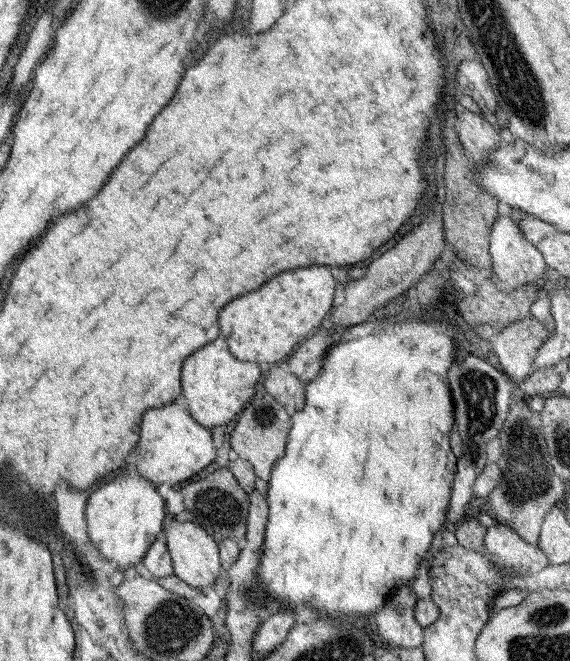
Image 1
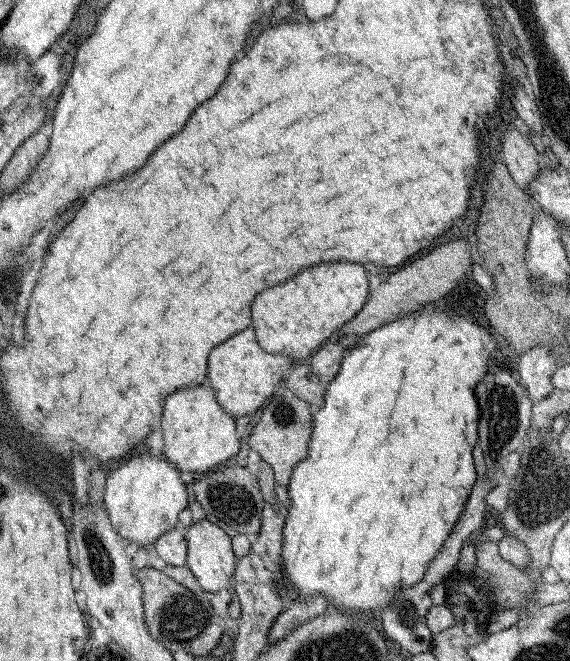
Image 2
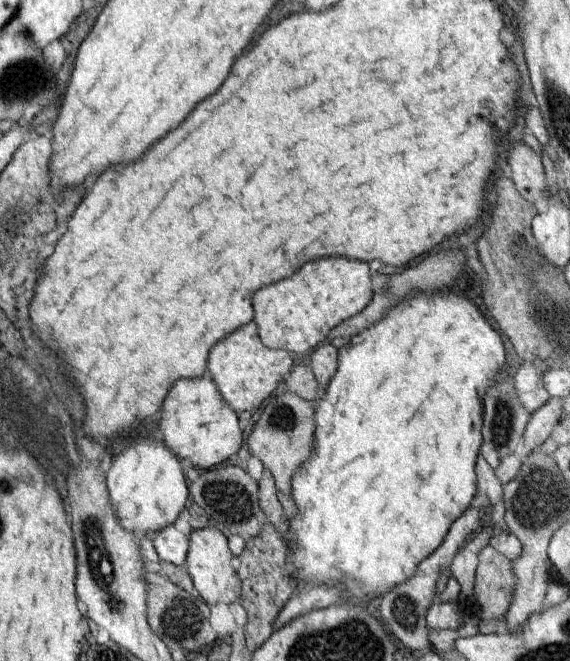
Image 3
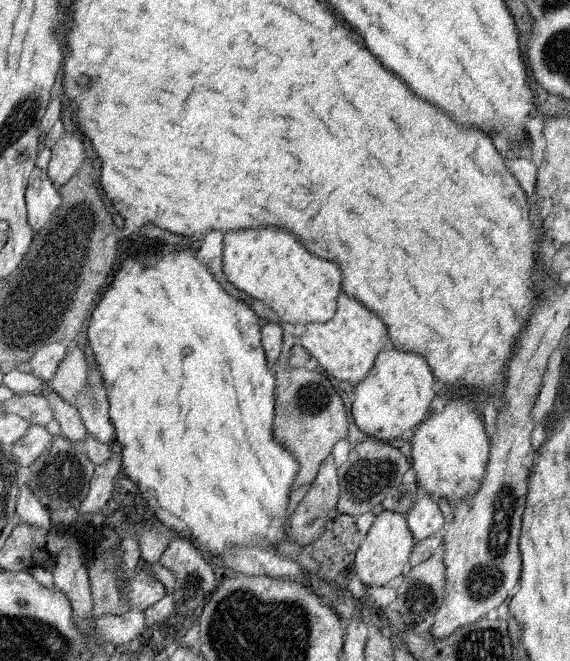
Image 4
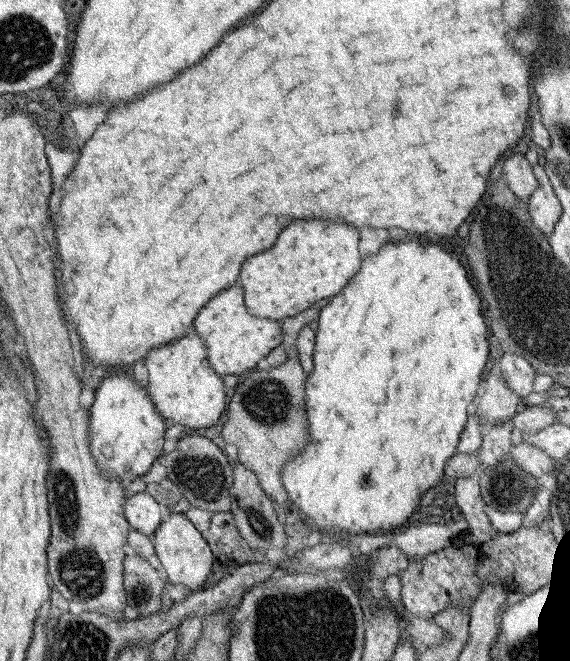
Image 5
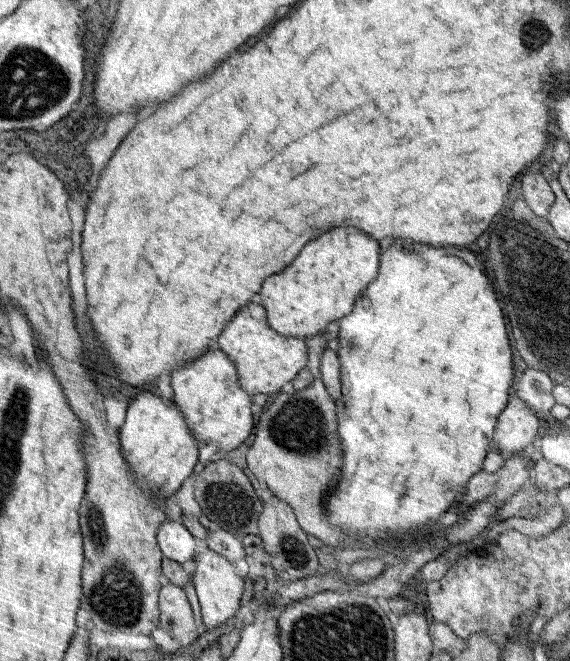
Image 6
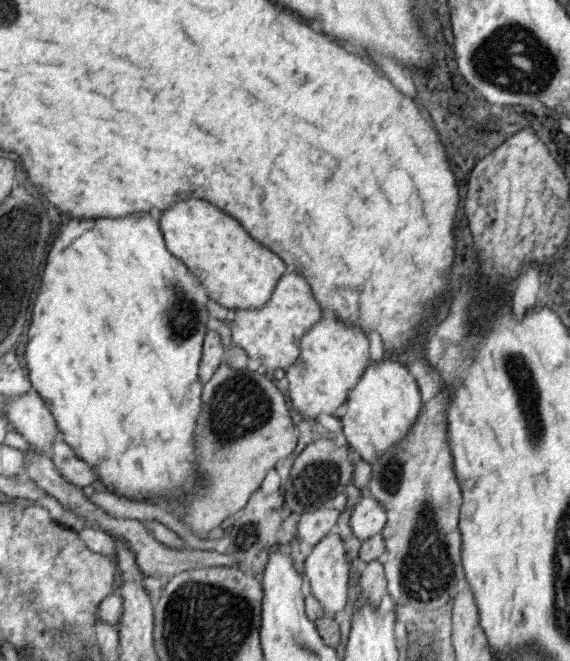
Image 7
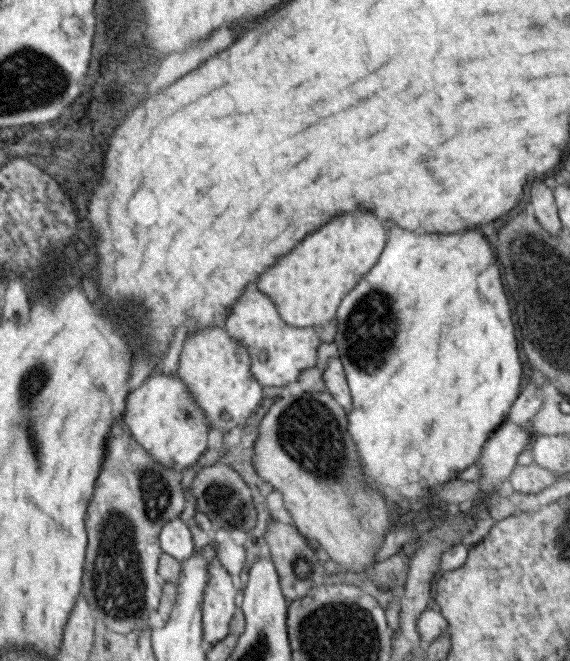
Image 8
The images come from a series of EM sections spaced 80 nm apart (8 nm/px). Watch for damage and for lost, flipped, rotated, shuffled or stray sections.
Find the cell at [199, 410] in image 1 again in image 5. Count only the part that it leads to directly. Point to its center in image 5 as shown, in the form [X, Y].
[235, 342]

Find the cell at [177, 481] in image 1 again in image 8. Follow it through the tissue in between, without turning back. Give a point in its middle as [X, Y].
[213, 367]

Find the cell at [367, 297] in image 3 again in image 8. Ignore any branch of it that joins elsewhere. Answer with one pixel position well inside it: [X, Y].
[308, 286]

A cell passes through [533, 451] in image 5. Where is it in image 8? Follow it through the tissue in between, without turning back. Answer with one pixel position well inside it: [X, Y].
[531, 480]

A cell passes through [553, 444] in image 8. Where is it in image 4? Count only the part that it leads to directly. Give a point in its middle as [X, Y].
[5, 428]

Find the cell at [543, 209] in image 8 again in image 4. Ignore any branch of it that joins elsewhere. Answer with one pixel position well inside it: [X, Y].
[68, 154]

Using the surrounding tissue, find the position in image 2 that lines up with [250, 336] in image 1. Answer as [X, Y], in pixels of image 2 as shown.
[278, 334]

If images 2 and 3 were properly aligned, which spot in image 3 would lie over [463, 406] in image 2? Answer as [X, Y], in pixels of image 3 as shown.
[463, 406]

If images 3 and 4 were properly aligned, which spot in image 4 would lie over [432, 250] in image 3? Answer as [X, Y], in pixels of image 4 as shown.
[165, 227]

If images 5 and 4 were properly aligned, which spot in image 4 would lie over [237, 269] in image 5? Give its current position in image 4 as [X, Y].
[341, 270]

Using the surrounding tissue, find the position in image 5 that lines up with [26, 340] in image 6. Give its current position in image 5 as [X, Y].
[5, 306]

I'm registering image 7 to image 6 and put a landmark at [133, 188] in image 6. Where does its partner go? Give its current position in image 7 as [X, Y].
[408, 165]

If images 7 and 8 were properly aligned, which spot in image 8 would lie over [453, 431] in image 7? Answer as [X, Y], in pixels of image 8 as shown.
[91, 454]

